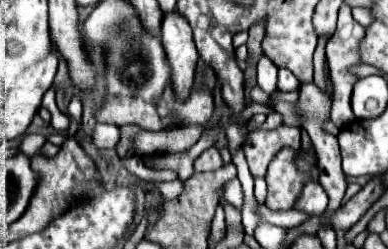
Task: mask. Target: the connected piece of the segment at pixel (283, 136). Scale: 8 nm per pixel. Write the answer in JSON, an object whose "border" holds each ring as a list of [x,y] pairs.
{"border":[[[279,125],[273,131],[251,131],[247,135],[247,143],[243,145],[245,159],[249,163],[249,171],[253,177],[265,177],[269,163],[273,161],[275,153],[281,149],[299,149],[301,147],[301,129],[291,125]]]}

